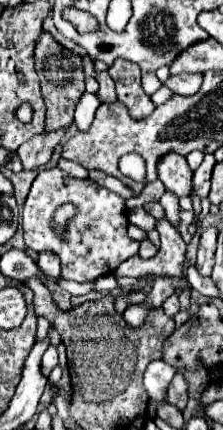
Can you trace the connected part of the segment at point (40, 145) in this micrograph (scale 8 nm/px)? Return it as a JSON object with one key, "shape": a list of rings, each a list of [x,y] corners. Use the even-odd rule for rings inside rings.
{"shape":[[[64,129],[62,131],[56,131],[56,133],[42,133],[42,135],[36,135],[34,139],[26,141],[20,149],[18,149],[18,155],[24,163],[24,169],[34,169],[34,167],[40,167],[44,165],[50,155],[52,155],[52,149],[60,143],[60,137],[64,135]],[[34,147],[34,153],[32,151],[26,151],[26,153],[20,153],[24,149],[30,149]]]}

